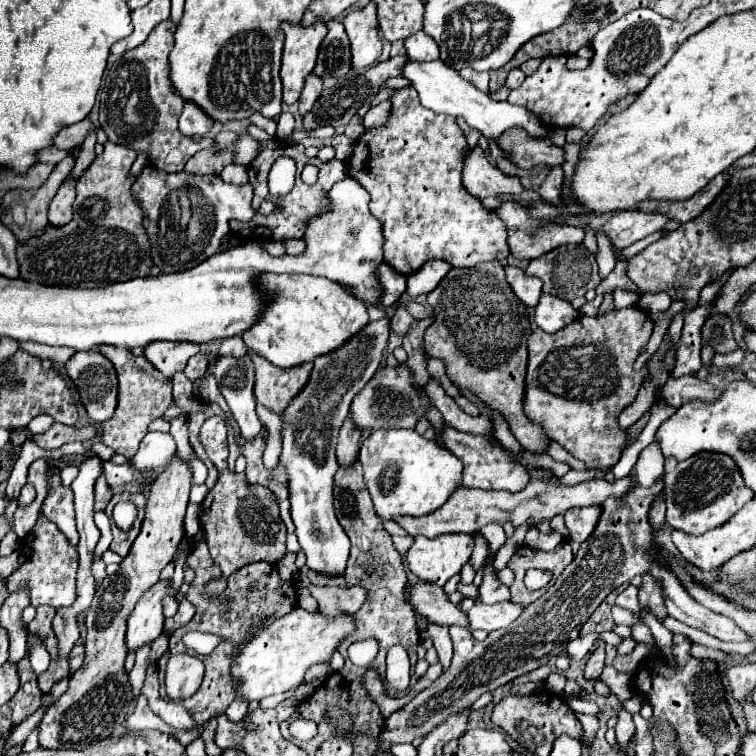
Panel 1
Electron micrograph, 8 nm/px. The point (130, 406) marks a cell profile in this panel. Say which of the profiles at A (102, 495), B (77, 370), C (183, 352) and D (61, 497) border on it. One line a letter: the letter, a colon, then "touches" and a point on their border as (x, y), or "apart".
A: apart
B: touches (117, 380)
C: touches (156, 368)
D: apart

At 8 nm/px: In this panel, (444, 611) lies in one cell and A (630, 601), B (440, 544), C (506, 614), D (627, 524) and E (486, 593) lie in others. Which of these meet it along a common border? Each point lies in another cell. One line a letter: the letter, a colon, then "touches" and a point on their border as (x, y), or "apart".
A: apart
B: touches (433, 583)
C: touches (467, 620)
D: touches (459, 626)
E: apart

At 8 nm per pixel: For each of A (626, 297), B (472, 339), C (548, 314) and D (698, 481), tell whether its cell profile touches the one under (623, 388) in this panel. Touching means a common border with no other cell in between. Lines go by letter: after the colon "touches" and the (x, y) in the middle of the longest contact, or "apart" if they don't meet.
A: touches (625, 307)
B: touches (524, 392)
C: touches (559, 329)
D: apart

